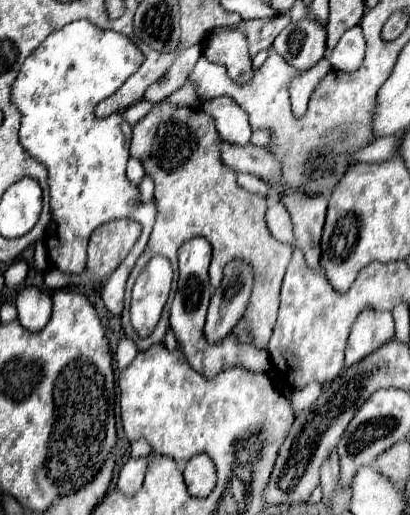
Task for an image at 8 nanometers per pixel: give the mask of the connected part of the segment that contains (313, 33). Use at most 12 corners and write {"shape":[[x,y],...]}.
{"shape":[[313,17],[277,35],[273,47],[297,71],[325,55]]}

